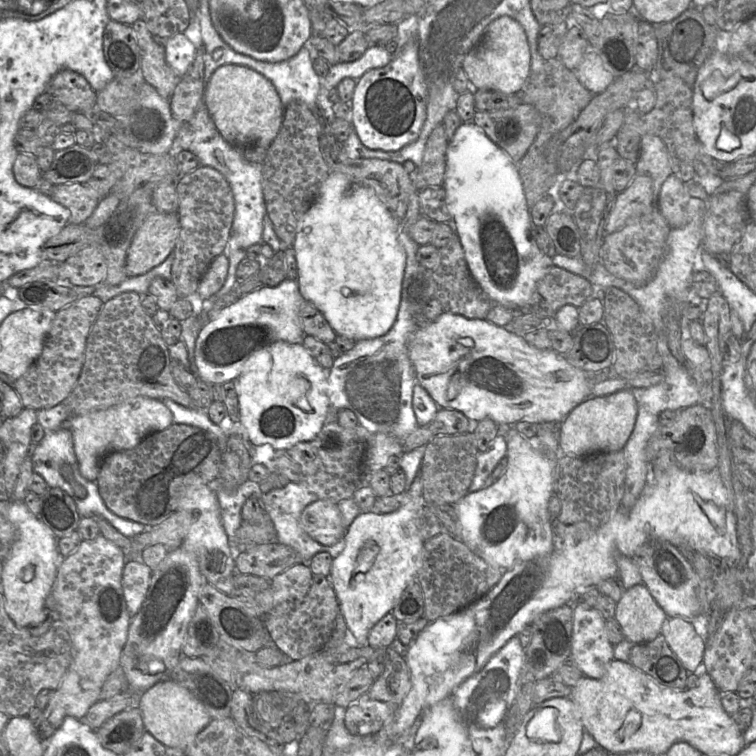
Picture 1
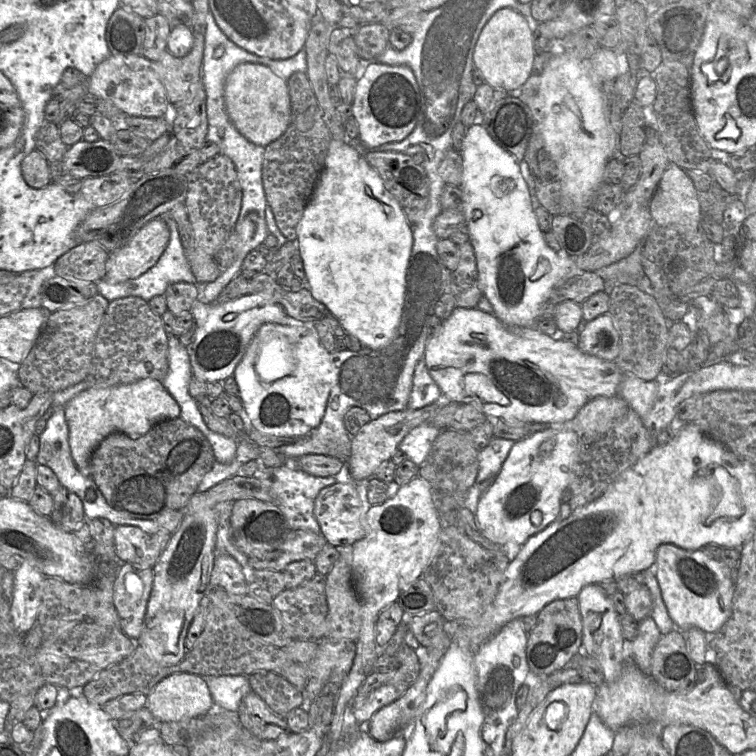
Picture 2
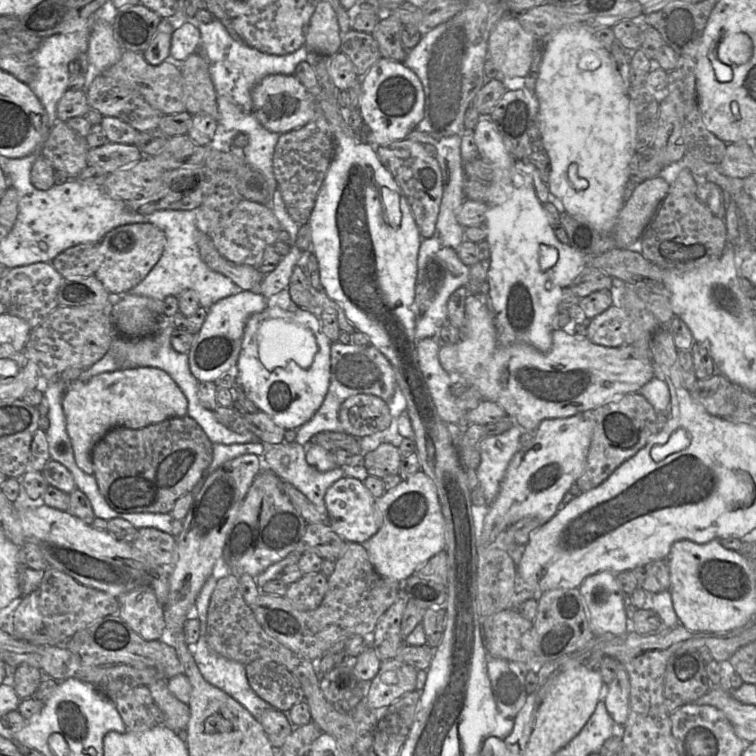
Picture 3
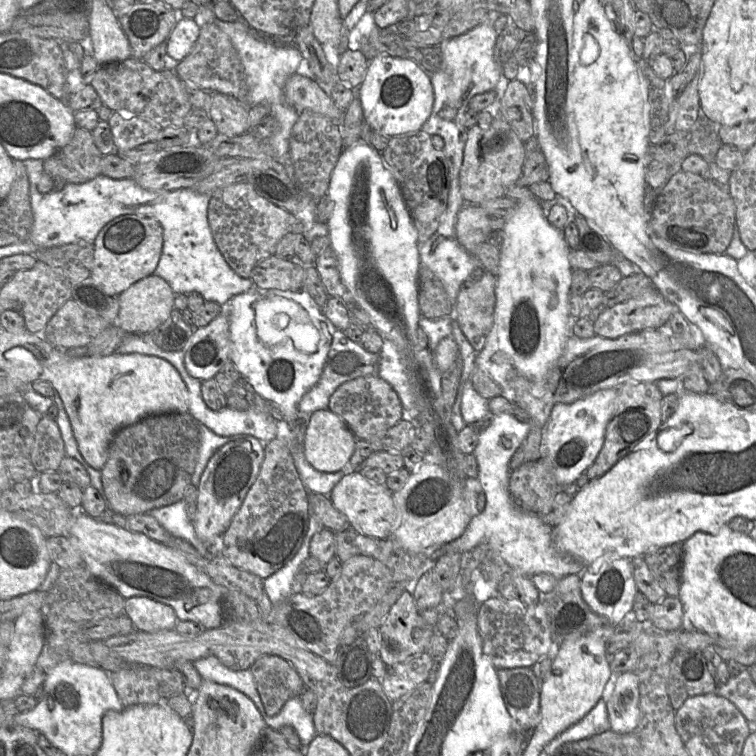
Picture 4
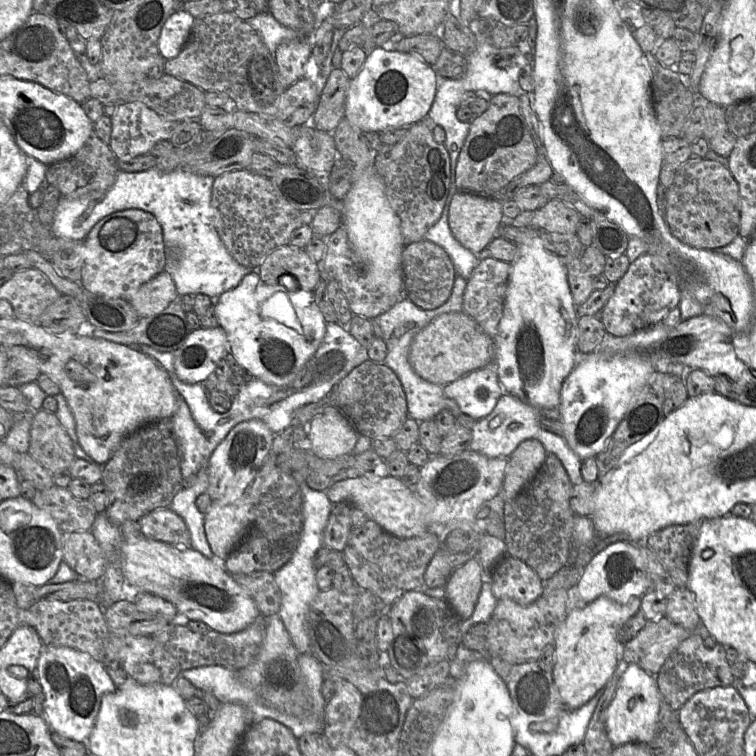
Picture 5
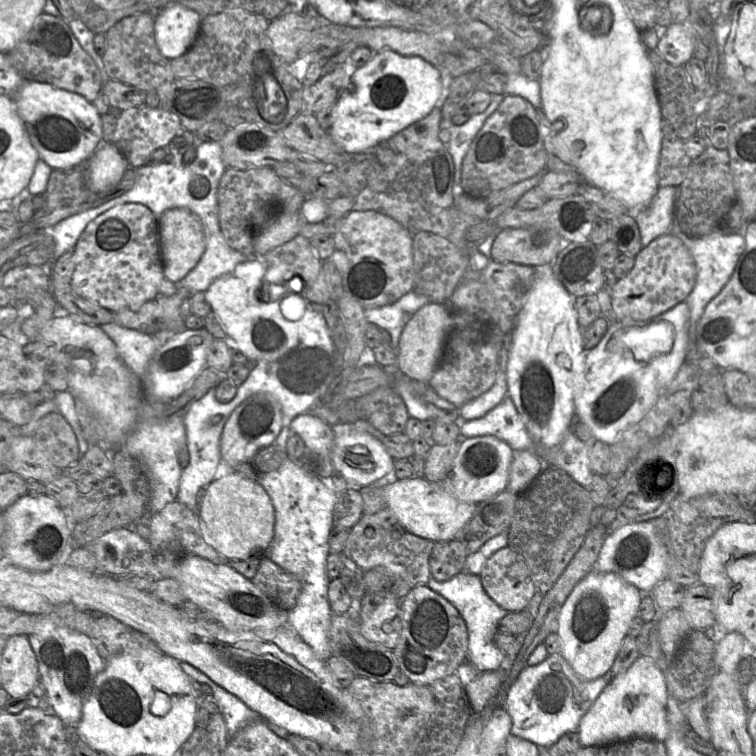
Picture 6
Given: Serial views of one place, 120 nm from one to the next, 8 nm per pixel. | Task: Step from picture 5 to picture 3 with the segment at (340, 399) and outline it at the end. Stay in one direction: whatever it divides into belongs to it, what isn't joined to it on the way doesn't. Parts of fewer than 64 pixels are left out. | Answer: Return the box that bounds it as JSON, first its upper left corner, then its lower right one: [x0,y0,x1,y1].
[339,394,393,438]

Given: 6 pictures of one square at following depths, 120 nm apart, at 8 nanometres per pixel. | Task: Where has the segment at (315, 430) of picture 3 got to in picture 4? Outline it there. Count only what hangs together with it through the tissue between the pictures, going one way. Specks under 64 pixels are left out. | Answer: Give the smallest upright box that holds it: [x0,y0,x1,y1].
[296,328,379,421]

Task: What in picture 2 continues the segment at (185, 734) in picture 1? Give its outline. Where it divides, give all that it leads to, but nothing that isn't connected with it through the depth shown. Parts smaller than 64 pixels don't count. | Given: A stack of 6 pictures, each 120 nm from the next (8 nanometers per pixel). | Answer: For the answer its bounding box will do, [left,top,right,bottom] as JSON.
[146,673,215,723]

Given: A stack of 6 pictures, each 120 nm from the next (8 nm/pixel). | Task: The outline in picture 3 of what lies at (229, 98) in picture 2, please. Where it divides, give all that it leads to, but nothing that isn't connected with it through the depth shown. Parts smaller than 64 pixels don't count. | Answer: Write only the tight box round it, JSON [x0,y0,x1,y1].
[251,74,316,135]

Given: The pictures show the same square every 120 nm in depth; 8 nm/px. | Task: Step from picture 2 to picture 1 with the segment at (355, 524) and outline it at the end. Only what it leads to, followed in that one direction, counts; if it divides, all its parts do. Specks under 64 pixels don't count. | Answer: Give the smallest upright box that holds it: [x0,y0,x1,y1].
[300,499,346,546]

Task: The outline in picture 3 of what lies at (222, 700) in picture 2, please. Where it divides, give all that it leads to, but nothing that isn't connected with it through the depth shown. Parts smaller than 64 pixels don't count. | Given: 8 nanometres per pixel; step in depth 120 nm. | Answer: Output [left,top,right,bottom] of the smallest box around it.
[193,573,276,719]

